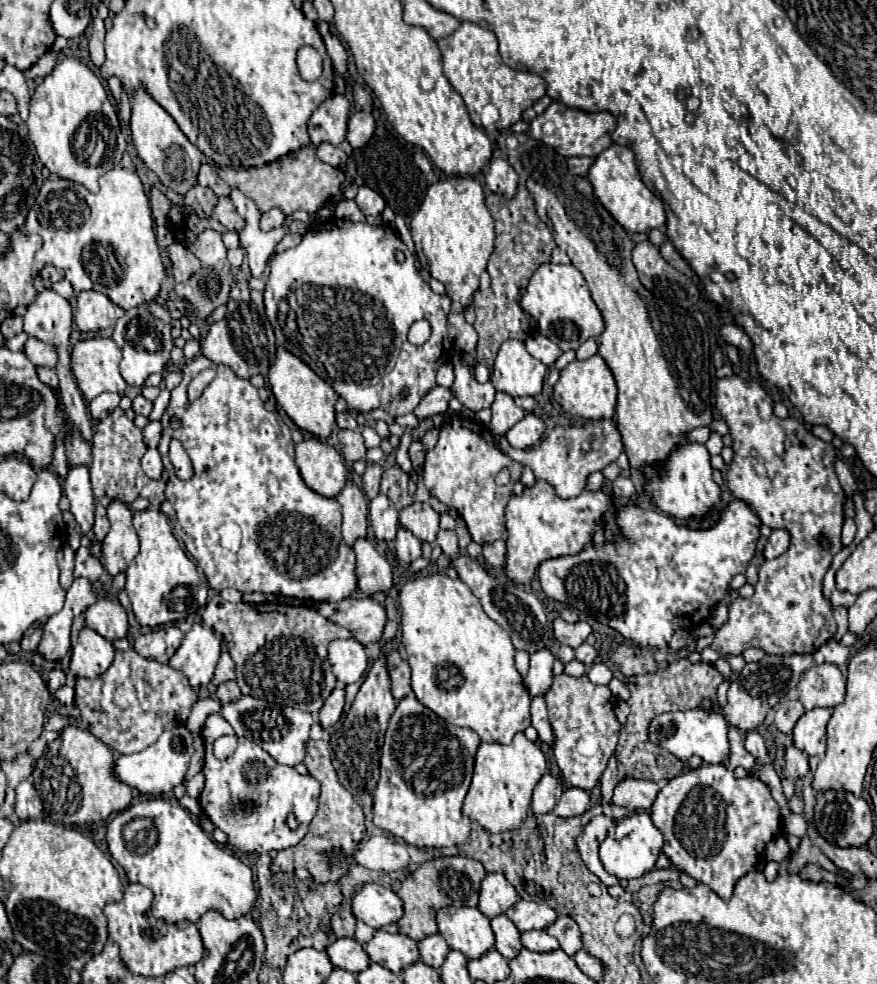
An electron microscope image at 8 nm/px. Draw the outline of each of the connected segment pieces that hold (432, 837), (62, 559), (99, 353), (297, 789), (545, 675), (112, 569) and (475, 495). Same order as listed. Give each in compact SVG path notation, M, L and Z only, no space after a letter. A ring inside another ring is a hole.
M405 696L397 704L385 734L385 744L381 754L381 780L373 794L375 826L379 826L385 832L391 832L397 838L403 838L407 844L415 848L445 848L469 842L471 820L461 814L461 806L471 784L477 748L479 748L479 736L473 730L457 728L439 718L437 714L433 714L415 696Z
M65 546L65 548L59 550L57 558L59 558L59 568L61 568L59 582L67 590L71 586L71 582L73 582L73 558L75 558L75 552L69 546Z
M111 338L81 340L71 350L71 370L85 400L103 392L123 394L125 380L119 374L121 350Z
M211 714L201 730L201 738L205 742L205 766L203 766L203 776L205 776L205 788L199 796L199 804L205 812L205 816L229 836L229 844L241 852L271 852L271 850L283 850L289 846L295 846L305 834L307 826L313 820L317 812L317 800L319 800L319 782L313 776L301 776L295 768L283 766L275 762L261 746L247 738L239 738L237 750L225 758L217 760L213 756L213 742L219 736L225 734L235 734L229 722L221 714ZM289 814L295 814L297 818L297 828L289 826Z
M541 650L531 656L531 668L523 680L531 698L545 696L549 692L549 686L553 684L553 660L555 656L549 650Z
M113 500L107 508L107 516L111 522L111 530L103 540L103 556L101 564L111 574L117 576L125 572L127 566L139 552L139 538L131 524L131 510L121 500Z
M451 416L439 432L437 446L425 454L423 484L431 496L453 508L465 520L473 542L487 544L505 536L503 510L511 498L513 484L521 478L521 472L523 464L511 460L499 450L489 428L475 420ZM501 468L509 468L511 472L511 482L507 486L495 484L495 476Z

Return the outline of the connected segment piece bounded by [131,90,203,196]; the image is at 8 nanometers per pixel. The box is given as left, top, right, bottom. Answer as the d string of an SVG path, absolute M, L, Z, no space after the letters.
M137 90L131 102L131 138L137 148L137 156L167 188L185 196L197 184L197 174L203 160L201 150L185 138L175 120L145 90Z

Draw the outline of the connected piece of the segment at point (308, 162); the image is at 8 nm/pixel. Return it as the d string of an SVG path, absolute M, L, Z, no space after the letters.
M305 146L297 154L291 154L289 160L277 160L265 164L263 168L221 166L217 172L229 186L239 188L247 198L251 198L261 212L279 208L283 214L293 214L295 210L315 214L321 206L325 206L325 202L329 202L333 196L341 192L341 186L345 181L343 171L321 162L313 146Z

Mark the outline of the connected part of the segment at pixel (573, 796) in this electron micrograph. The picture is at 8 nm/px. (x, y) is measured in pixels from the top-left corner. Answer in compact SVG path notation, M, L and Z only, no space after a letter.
M567 788L559 798L553 814L569 818L569 816L583 814L585 810L589 810L589 792L581 788Z

